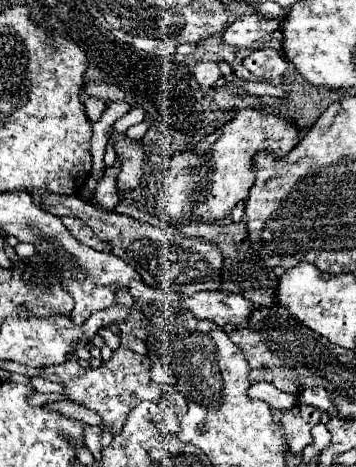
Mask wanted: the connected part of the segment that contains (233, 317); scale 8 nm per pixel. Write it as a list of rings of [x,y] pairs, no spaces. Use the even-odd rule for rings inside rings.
[[[198,292],[196,296],[182,296],[180,308],[190,310],[196,320],[210,320],[218,326],[224,326],[244,324],[244,320],[248,320],[248,312],[252,312],[254,306],[240,294]]]

